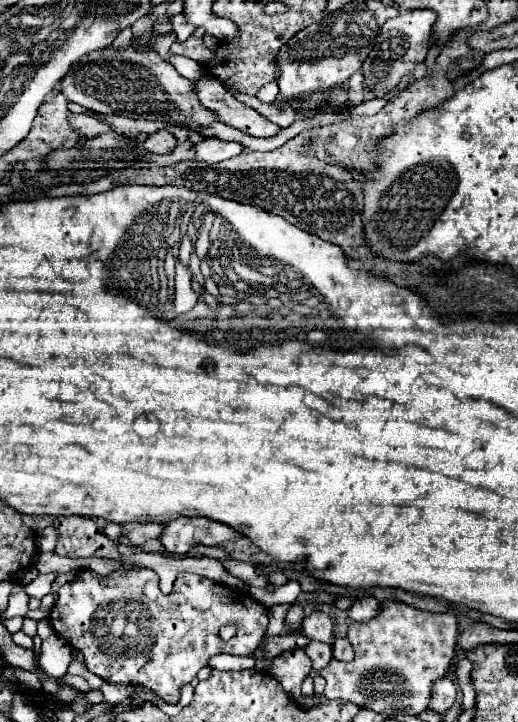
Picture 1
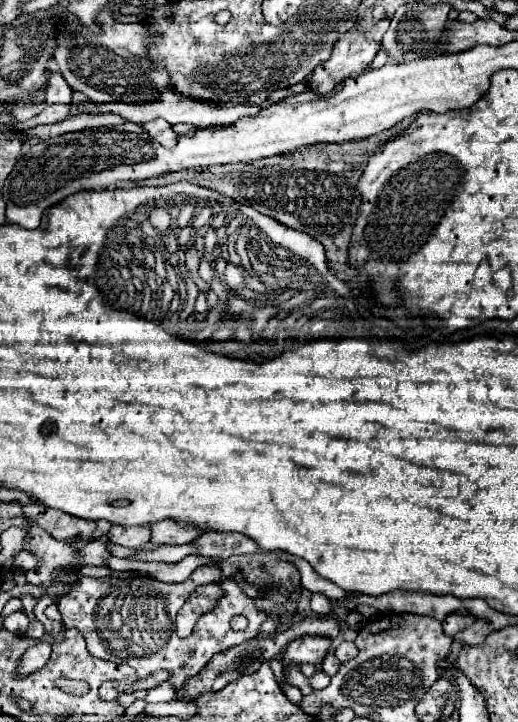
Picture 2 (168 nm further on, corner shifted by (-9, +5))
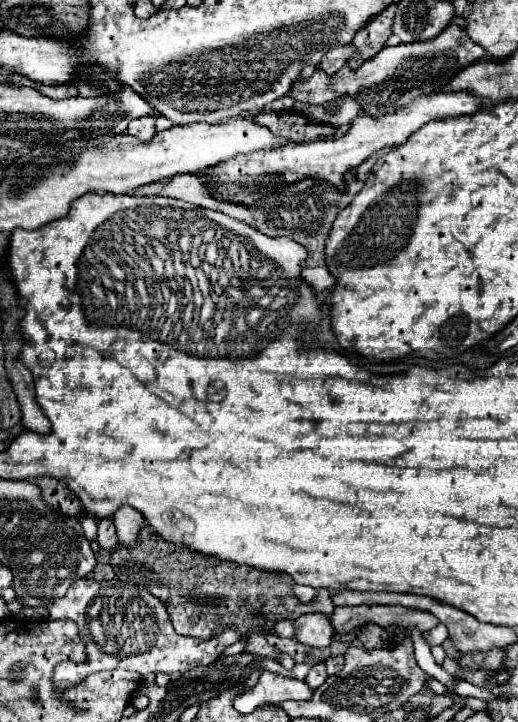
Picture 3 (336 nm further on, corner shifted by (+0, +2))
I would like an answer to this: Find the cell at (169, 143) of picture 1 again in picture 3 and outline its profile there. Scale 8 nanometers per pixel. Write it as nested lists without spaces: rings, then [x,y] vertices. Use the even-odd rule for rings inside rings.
[[[149,115],[149,117],[139,117],[139,119],[131,121],[127,127],[127,133],[135,135],[135,137],[141,139],[141,141],[153,139],[153,135],[157,133],[157,131],[155,131],[155,117]]]

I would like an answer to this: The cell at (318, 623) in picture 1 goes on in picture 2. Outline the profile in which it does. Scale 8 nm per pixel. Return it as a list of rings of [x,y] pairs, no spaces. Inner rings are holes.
[[[318,592],[312,594],[310,608],[312,608],[318,616],[328,616],[328,614],[332,612],[332,608],[330,608],[330,600],[328,600],[324,594],[318,594]]]

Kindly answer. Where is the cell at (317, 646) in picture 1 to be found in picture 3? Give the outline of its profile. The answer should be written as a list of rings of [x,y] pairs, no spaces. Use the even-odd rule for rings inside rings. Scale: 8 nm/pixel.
[[[315,663],[315,665],[309,669],[307,677],[305,677],[305,681],[309,683],[309,687],[311,687],[311,689],[317,689],[319,685],[323,685],[323,681],[325,681],[325,679],[327,679],[325,663]]]

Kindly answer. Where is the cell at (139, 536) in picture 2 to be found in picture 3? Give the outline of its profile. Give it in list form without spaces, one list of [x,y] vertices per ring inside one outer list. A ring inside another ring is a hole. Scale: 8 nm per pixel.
[[[101,519],[99,521],[99,533],[97,533],[97,543],[103,549],[115,549],[119,545],[117,541],[117,533],[113,529],[113,521],[111,519]]]

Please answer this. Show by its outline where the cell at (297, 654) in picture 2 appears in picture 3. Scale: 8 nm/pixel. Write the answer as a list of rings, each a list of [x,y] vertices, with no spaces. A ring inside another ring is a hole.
[[[307,613],[295,621],[295,639],[307,647],[325,649],[333,641],[333,629],[327,615]]]

